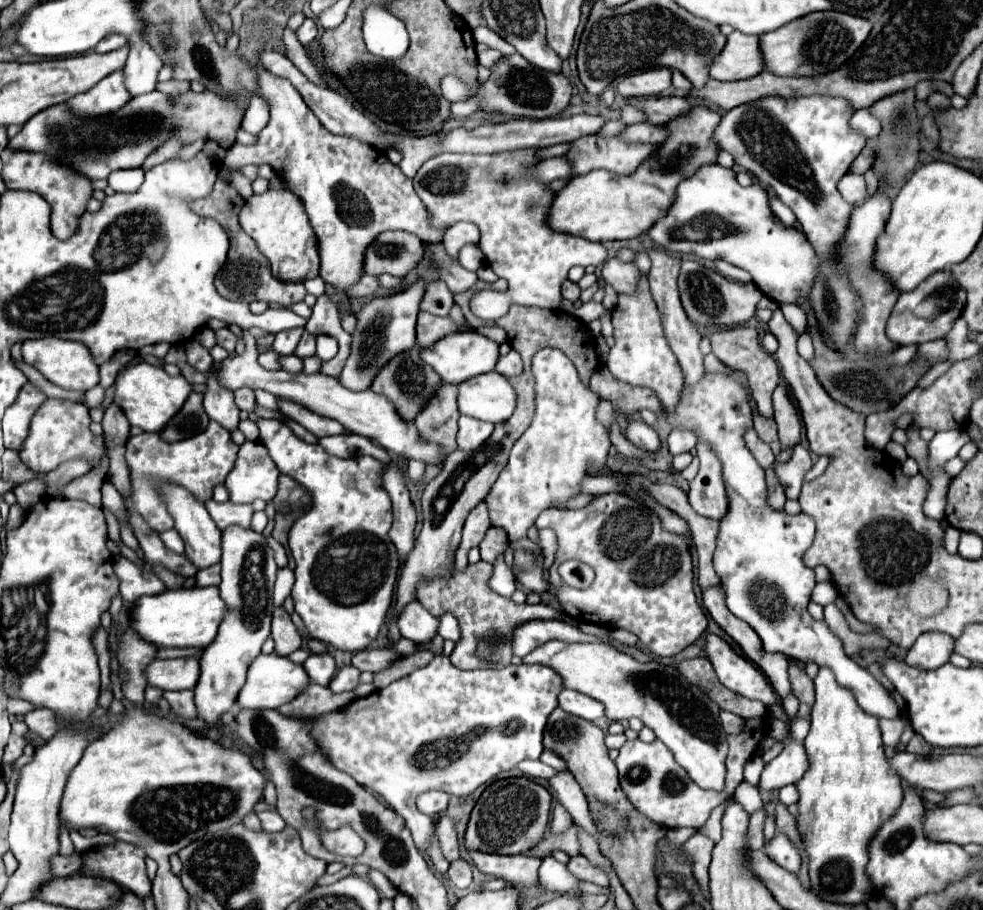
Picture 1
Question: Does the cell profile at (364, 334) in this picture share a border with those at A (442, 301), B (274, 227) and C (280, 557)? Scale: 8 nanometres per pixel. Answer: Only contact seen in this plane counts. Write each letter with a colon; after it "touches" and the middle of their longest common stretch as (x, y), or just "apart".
A: touches (422, 297)
B: apart
C: apart

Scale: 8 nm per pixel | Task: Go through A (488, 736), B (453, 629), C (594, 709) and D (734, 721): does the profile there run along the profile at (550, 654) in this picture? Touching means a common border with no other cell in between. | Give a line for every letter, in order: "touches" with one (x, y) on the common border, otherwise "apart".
A: touches (549, 667)
B: apart
C: touches (590, 696)
D: touches (721, 723)

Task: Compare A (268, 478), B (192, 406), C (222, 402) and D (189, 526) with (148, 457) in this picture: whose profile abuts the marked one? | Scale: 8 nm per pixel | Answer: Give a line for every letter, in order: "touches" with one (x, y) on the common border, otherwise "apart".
A: touches (233, 466)
B: touches (185, 438)
C: touches (221, 425)
D: touches (166, 503)

